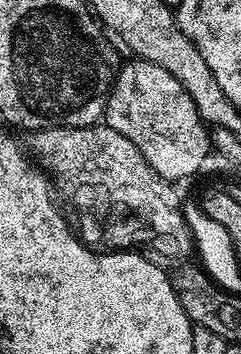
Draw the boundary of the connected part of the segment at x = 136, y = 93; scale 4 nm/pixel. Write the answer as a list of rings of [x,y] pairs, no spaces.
[[[137,58],[131,61],[131,64],[123,63],[114,77],[104,113],[105,123],[124,134],[144,154],[148,166],[166,180],[179,182],[196,175],[205,166],[206,155],[212,152],[208,128],[196,110],[196,102],[188,98],[188,90],[164,66]]]

